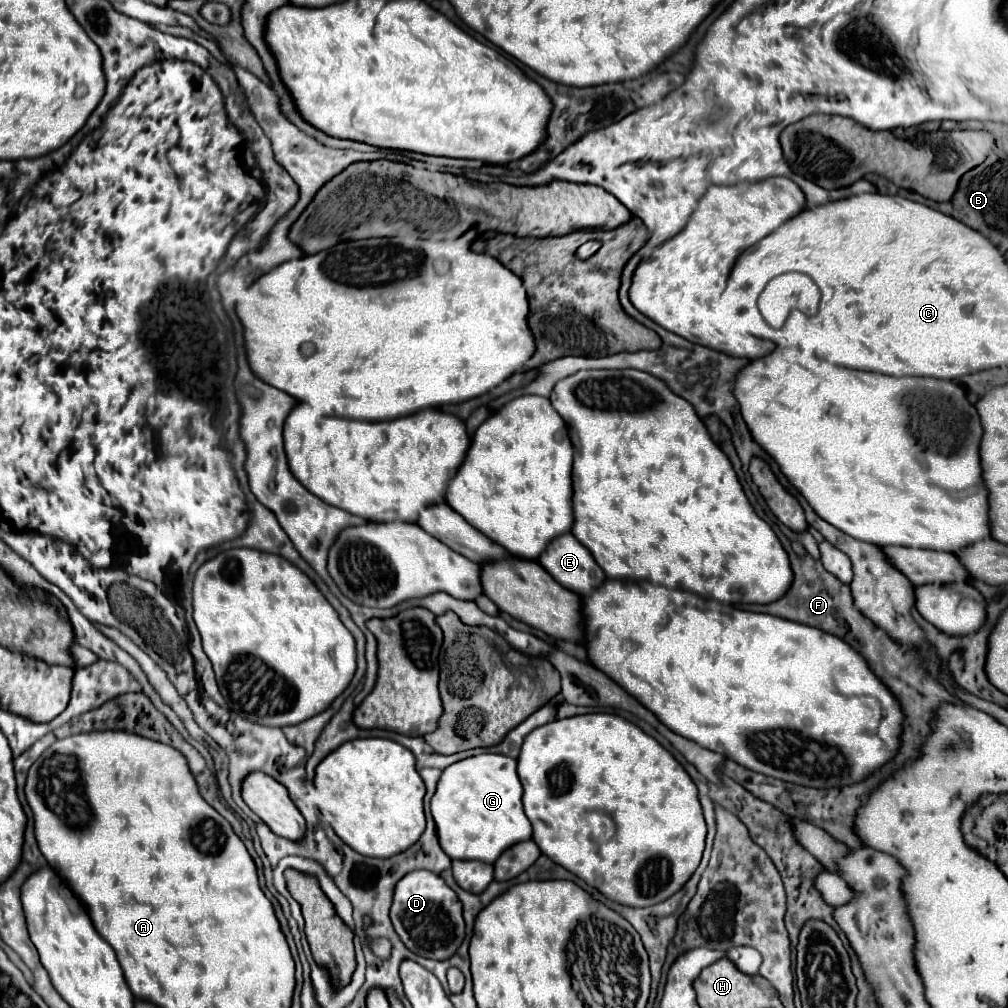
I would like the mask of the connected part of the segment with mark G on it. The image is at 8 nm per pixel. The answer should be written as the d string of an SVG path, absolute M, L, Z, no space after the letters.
M479 754L451 764L443 770L437 792L431 800L431 814L437 824L439 844L453 860L481 860L493 864L507 848L531 840L531 822L527 820L521 804L521 782L515 772L517 762L503 754Z

